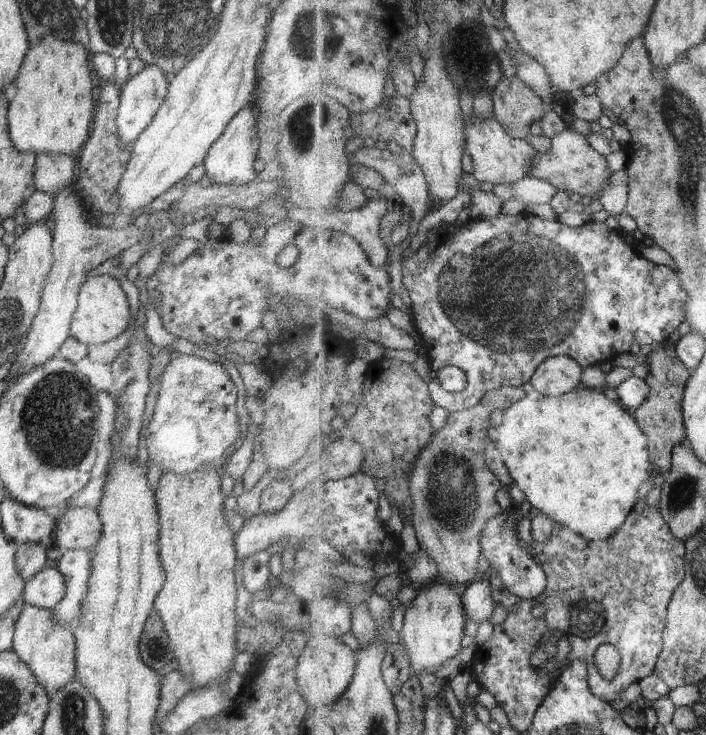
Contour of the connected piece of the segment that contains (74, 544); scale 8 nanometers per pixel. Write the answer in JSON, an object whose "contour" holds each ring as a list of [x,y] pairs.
{"contour":[[[74,507],[56,522],[52,544],[63,551],[84,549],[91,552],[100,538],[102,523],[92,507]]]}

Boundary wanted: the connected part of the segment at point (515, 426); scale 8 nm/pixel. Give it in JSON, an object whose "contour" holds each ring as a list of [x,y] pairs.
{"contour":[[[584,386],[562,398],[548,398],[534,388],[504,413],[503,423],[497,428],[496,447],[514,482],[528,494],[536,512],[546,513],[556,523],[567,525],[588,540],[612,538],[626,524],[626,518],[638,502],[640,488],[648,482],[654,470],[648,434],[640,428],[636,418],[624,406],[612,402],[604,392]]]}

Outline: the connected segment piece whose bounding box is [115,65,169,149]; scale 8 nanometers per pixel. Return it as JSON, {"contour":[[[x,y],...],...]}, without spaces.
{"contour":[[[146,65],[144,69],[136,75],[130,77],[128,82],[120,88],[119,105],[115,123],[121,138],[121,143],[131,148],[136,142],[138,135],[150,124],[153,116],[156,114],[160,104],[167,93],[169,83],[166,80],[166,74],[156,65]]]}

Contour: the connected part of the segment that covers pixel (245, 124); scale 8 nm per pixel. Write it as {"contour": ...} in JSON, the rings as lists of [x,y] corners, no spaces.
{"contour":[[[254,105],[244,107],[224,129],[222,136],[208,151],[202,164],[204,172],[216,185],[246,184],[257,178],[256,170],[252,167],[259,151],[259,134],[256,126],[256,109]]]}

